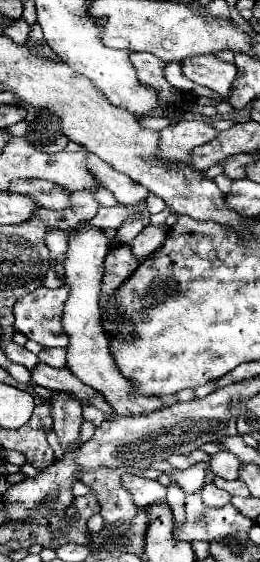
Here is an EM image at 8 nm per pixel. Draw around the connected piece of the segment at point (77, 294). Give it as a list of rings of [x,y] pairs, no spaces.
[[[90,223],[68,229],[64,281],[70,287],[70,295],[68,295],[68,301],[64,303],[64,315],[62,315],[62,327],[70,339],[66,367],[82,383],[94,387],[100,395],[104,395],[104,399],[114,407],[116,413],[120,413],[120,415],[150,413],[150,411],[156,411],[162,407],[162,399],[136,395],[134,383],[128,381],[126,377],[122,377],[122,373],[118,373],[118,365],[108,347],[106,329],[100,323],[98,297],[100,297],[100,287],[102,287],[102,277],[104,277],[104,257],[106,257],[106,251],[110,245],[112,245],[110,237],[102,229],[98,229]]]

